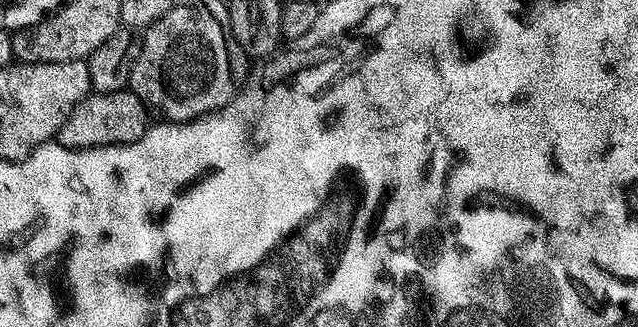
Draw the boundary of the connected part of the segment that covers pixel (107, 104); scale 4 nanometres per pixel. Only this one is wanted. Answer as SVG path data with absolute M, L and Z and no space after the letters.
M129 89L114 93L93 93L81 101L57 132L56 140L69 149L102 149L105 145L130 145L145 134L151 124L146 102Z

